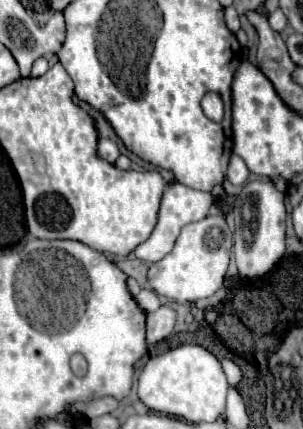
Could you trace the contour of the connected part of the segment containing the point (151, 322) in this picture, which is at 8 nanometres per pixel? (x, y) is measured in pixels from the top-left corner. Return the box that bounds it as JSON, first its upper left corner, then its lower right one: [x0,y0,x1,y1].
[146,305,176,343]

